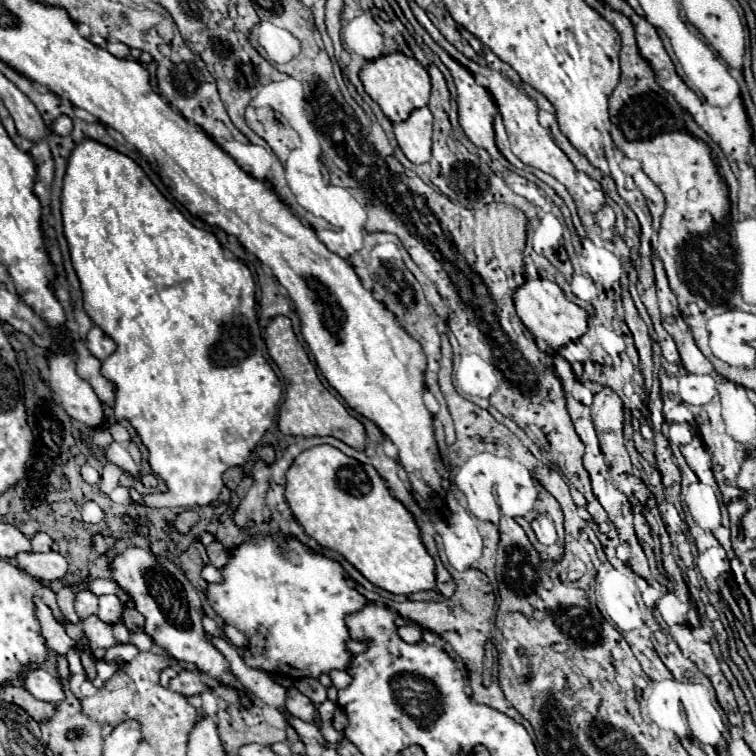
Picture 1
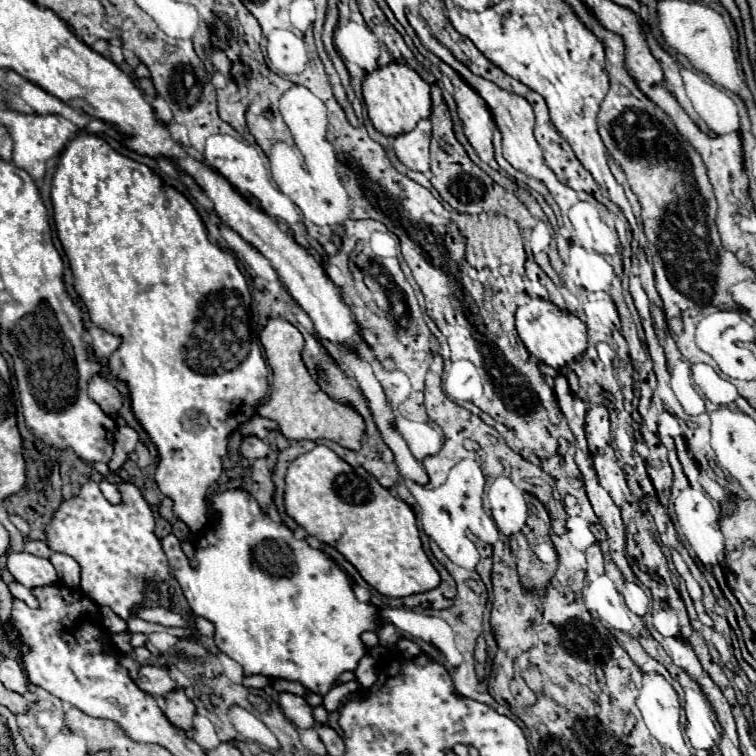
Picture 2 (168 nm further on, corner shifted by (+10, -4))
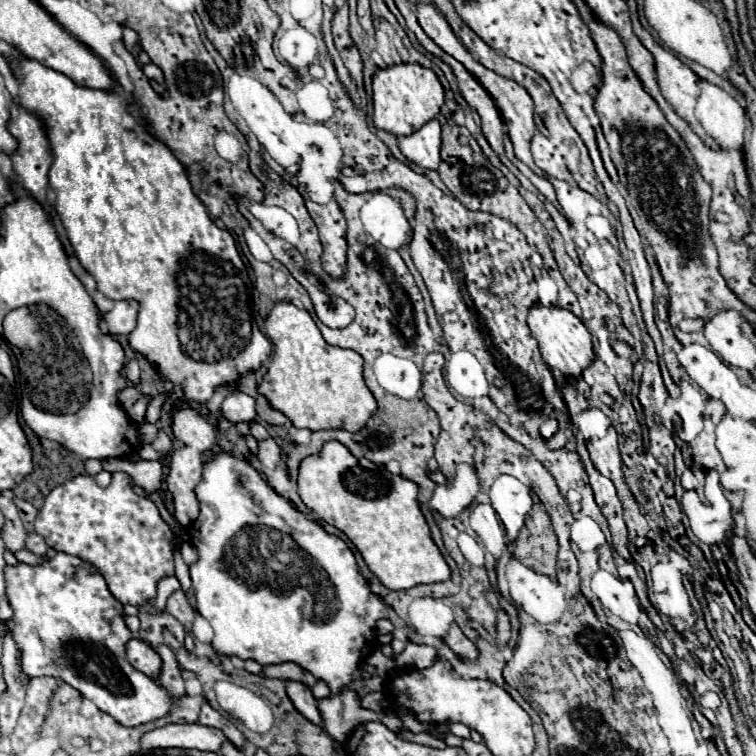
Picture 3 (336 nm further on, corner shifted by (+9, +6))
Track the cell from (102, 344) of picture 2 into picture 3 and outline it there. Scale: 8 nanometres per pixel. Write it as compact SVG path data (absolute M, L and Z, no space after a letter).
M123 300L123 302L113 302L113 310L105 314L105 322L109 326L109 334L131 334L131 330L135 330L137 324L137 312L139 312L139 304L131 302L131 300Z

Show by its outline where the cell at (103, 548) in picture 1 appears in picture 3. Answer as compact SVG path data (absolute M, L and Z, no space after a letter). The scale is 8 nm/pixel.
M115 472L113 480L107 488L99 488L93 476L75 476L63 486L57 486L51 490L51 494L45 498L43 508L37 514L35 520L35 532L41 534L47 542L47 546L55 548L57 552L67 552L73 556L79 556L99 568L99 572L105 576L111 594L121 604L133 604L143 606L147 600L157 596L157 582L165 576L175 574L173 566L173 538L175 534L161 518L157 506L143 494L137 494L133 490L133 482L127 474Z

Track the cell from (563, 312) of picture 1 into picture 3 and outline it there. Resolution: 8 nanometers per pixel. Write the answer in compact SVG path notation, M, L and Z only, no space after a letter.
M535 304L529 310L527 324L529 324L533 336L537 338L541 356L549 364L549 368L557 368L565 376L579 378L583 374L583 370L595 360L591 332L585 328L585 324L573 312L563 310L563 308L555 308L555 306L547 308L547 306Z

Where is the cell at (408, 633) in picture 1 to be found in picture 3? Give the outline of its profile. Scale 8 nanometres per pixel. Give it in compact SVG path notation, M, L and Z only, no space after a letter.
M409 642L405 646L405 650L401 652L401 656L395 658L397 666L401 668L429 668L437 662L437 652L431 648L431 646L419 646L419 644L413 644Z

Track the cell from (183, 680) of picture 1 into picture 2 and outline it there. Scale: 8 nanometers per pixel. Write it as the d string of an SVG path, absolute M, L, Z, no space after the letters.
M140 666L136 684L150 696L166 696L180 688L164 666Z

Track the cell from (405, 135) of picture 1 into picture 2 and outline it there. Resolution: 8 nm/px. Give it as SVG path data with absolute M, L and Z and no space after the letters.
M420 120L412 132L394 138L392 146L398 160L416 172L428 172L428 144L430 144L430 120Z

